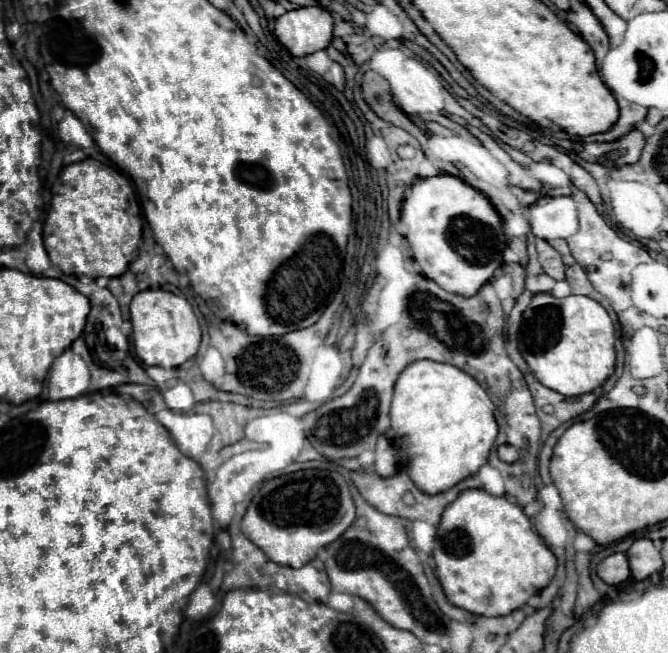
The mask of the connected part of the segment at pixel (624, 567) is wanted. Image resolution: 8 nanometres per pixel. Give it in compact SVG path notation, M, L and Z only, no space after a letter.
M623 552L611 554L607 556L599 566L597 566L597 574L603 582L607 584L623 584L629 578L629 564L627 564L627 556Z

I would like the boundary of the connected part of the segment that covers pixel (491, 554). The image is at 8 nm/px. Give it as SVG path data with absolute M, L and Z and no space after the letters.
M479 488L463 490L463 492L457 496L457 500L453 500L453 502L443 510L441 522L439 522L439 526L437 526L437 540L439 540L439 544L435 544L435 548L433 548L433 560L435 560L435 566L437 566L437 578L439 578L439 582L441 582L441 588L443 588L445 596L447 596L447 600L449 600L451 604L455 604L455 606L459 606L459 608L463 608L463 610L467 610L467 612L473 612L473 614L481 614L481 616L505 616L505 614L511 614L513 610L525 606L527 600L529 600L533 594L537 594L539 590L543 590L543 588L551 582L551 578L555 576L557 560L555 560L553 552L543 544L543 540L541 540L541 538L537 536L537 532L533 530L531 520L525 516L523 508L517 506L513 500L509 500L509 498L505 498L505 496L491 496L489 492L479 490Z

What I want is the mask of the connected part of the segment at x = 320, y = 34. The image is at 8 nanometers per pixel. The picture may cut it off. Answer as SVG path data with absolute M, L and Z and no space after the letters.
M321 6L289 10L277 18L275 36L293 56L325 50L333 40L333 16Z

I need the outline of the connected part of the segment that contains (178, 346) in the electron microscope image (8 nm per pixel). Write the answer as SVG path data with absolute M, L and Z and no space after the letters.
M143 290L131 302L131 324L135 352L143 364L177 368L199 350L201 328L199 320L193 314L191 304L183 296L175 296L165 290Z

